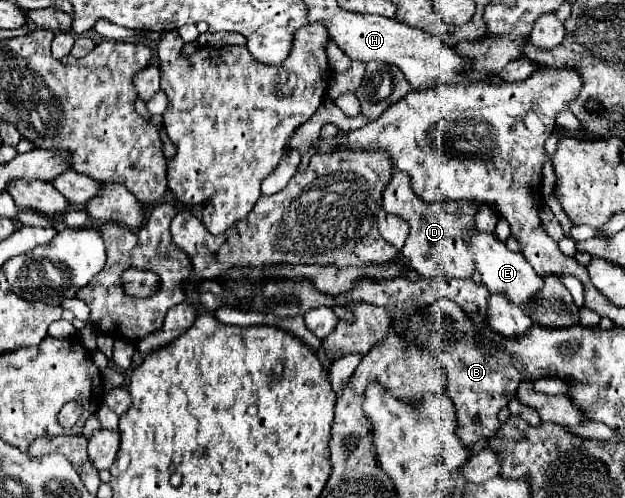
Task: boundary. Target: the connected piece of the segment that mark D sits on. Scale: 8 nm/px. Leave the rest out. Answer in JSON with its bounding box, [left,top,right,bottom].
[383,171,479,277]

